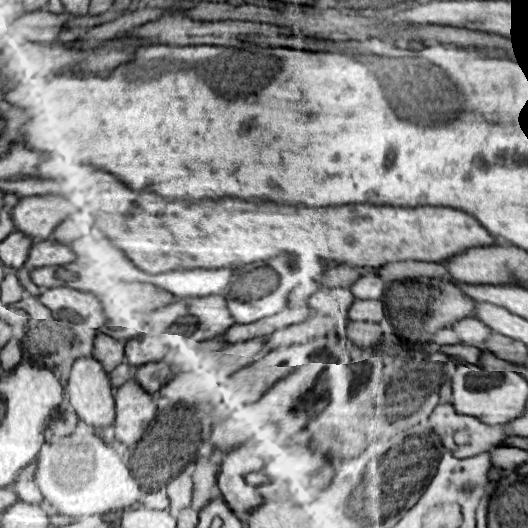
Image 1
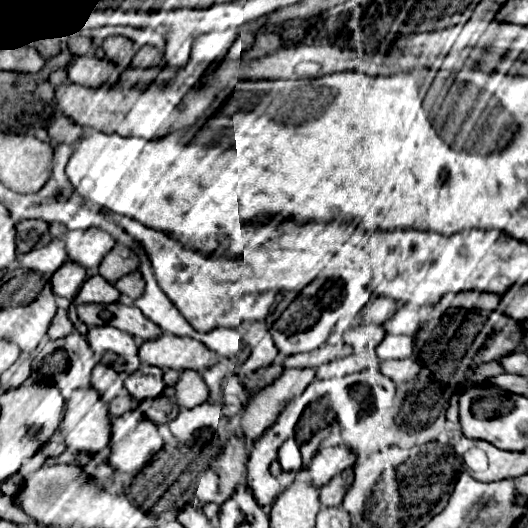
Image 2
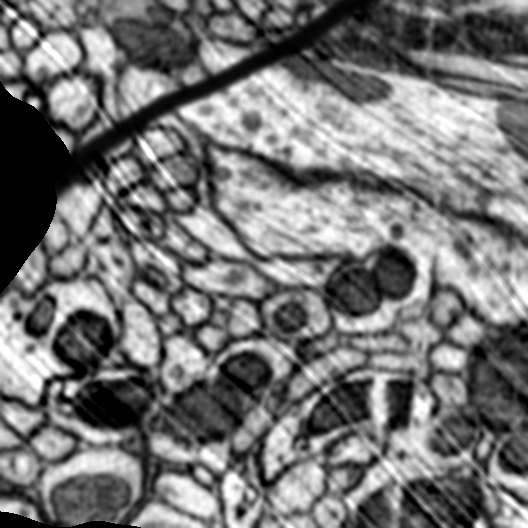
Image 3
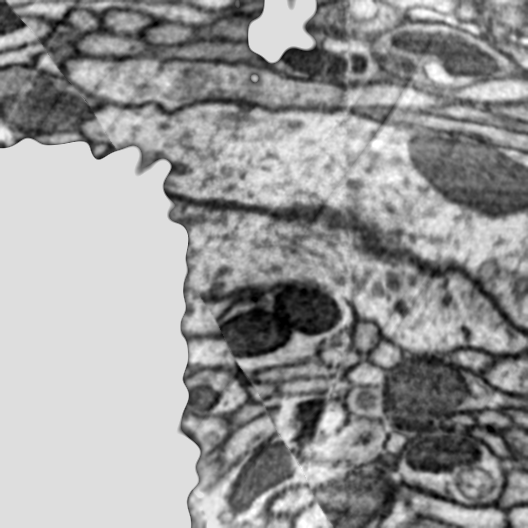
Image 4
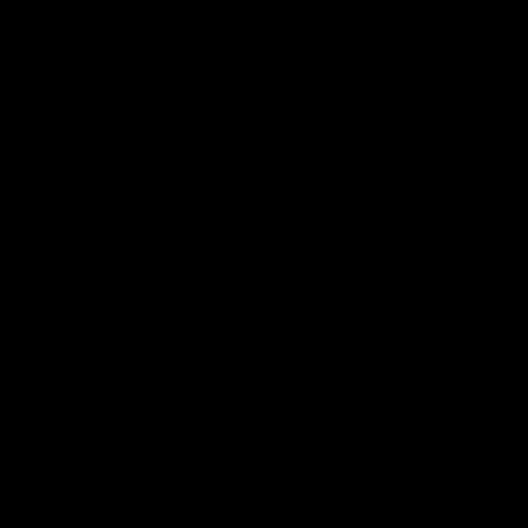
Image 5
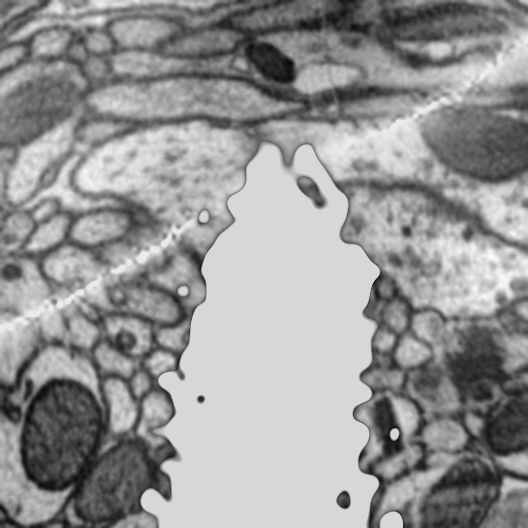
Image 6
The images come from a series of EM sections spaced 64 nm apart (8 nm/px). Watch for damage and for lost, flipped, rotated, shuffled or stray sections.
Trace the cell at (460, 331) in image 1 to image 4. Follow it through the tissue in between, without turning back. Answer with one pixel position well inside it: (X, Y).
(496, 421)

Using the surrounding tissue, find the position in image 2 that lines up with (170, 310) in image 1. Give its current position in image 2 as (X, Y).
(219, 371)

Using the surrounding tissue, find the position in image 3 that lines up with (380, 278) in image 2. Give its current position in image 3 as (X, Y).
(445, 269)

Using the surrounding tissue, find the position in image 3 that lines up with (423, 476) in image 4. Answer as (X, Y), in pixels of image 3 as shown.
(506, 481)

